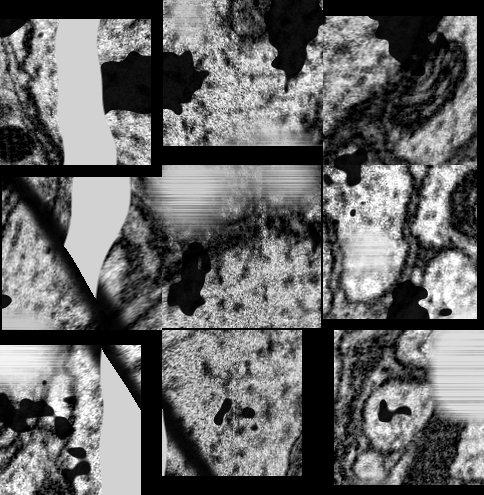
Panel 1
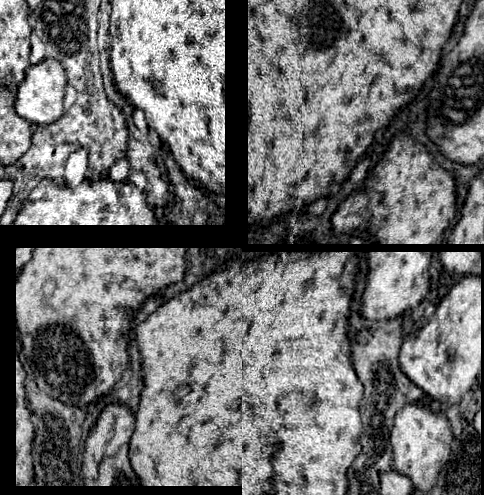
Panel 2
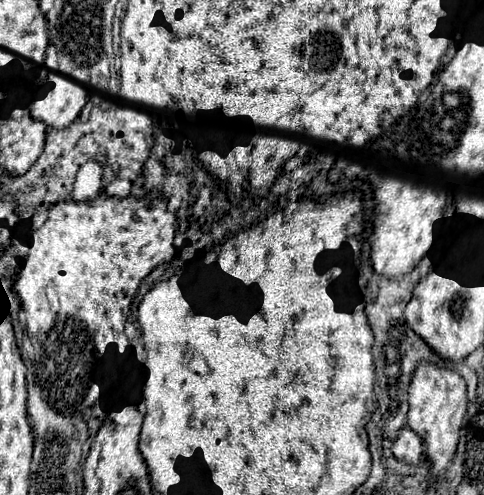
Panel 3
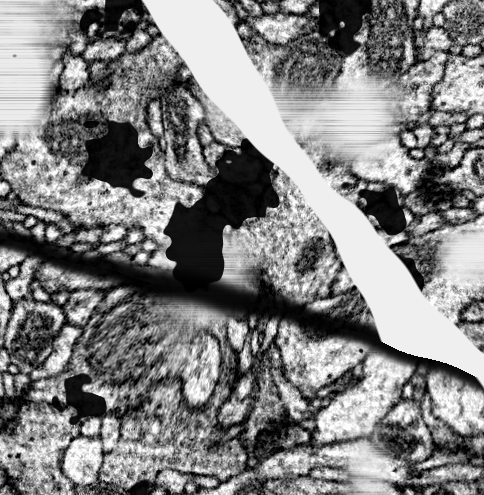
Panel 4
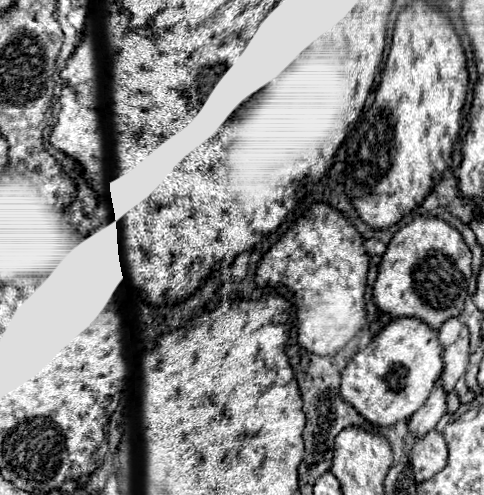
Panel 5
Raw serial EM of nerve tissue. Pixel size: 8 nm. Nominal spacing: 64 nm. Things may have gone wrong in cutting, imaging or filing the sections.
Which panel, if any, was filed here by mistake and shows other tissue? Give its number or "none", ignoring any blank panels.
4

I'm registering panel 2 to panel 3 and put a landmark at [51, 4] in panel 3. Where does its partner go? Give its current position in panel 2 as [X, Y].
[33, 2]

